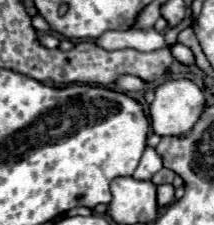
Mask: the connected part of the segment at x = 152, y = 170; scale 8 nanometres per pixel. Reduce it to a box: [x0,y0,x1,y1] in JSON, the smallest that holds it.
[133,148,163,180]

